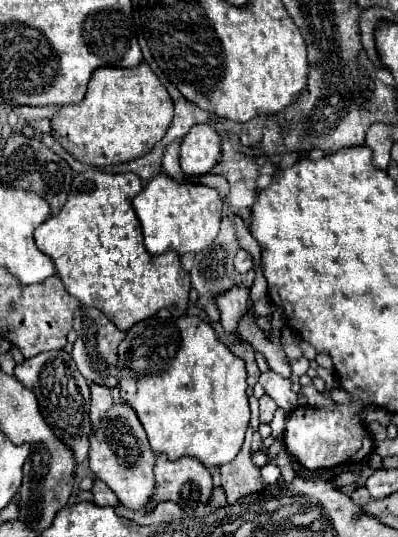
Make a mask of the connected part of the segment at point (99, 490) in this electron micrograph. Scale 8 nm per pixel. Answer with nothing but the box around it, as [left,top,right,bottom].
[92,479,118,506]

